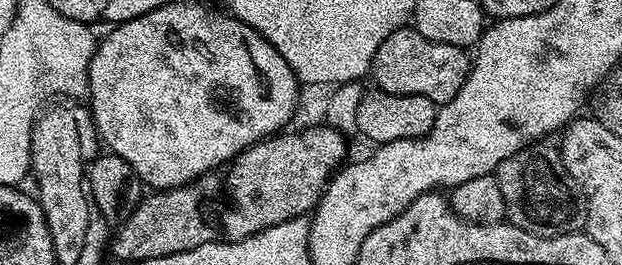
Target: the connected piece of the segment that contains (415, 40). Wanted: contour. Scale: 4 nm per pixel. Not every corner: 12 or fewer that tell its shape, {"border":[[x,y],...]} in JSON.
{"border":[[403,28],[380,44],[373,85],[441,104],[471,65],[463,47]]}

